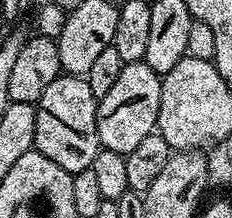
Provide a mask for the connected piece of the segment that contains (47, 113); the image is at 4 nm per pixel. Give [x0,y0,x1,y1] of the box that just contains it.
[34,74,101,174]

